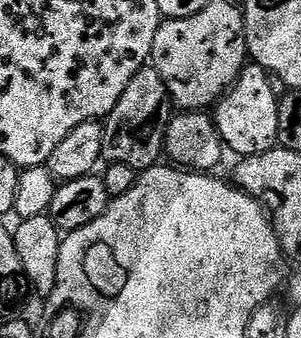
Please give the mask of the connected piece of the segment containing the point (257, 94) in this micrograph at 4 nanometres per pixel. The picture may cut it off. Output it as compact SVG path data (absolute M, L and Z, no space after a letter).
M256 64L246 65L212 111L211 117L217 124L222 142L241 158L265 154L278 145L279 94L273 91L273 86L275 82L268 70Z

